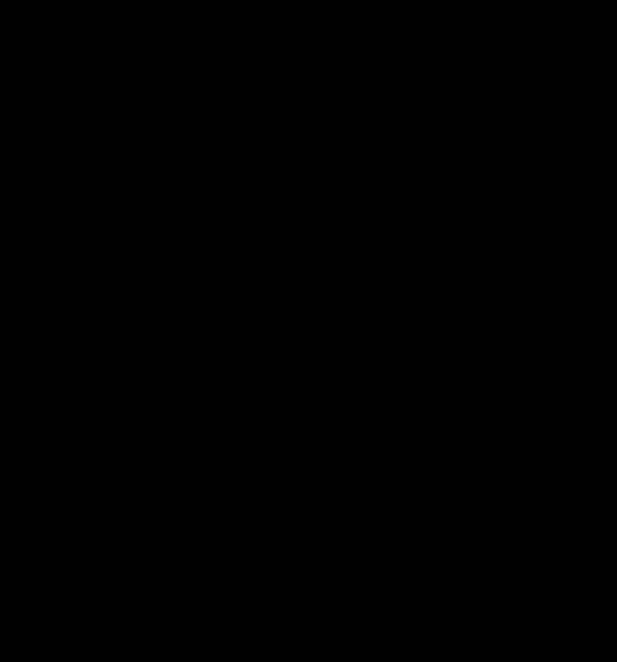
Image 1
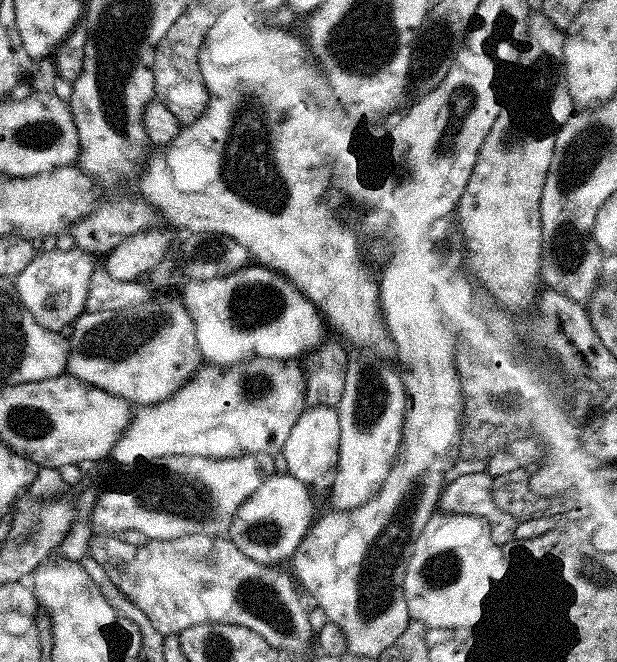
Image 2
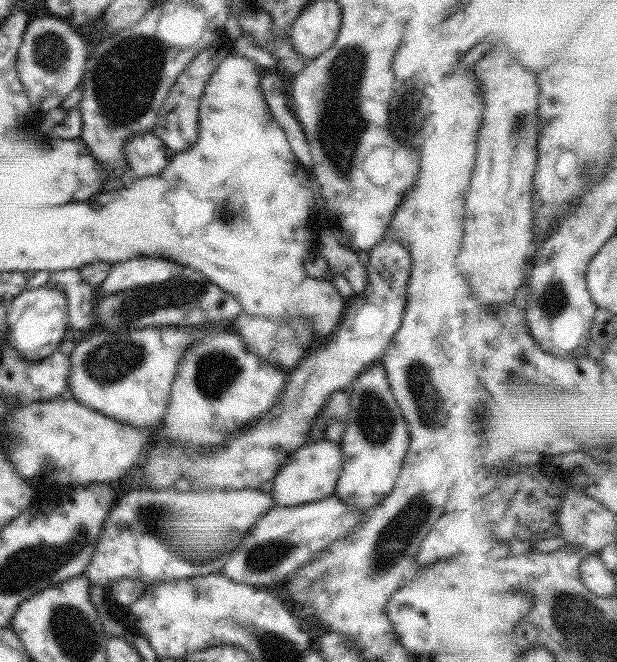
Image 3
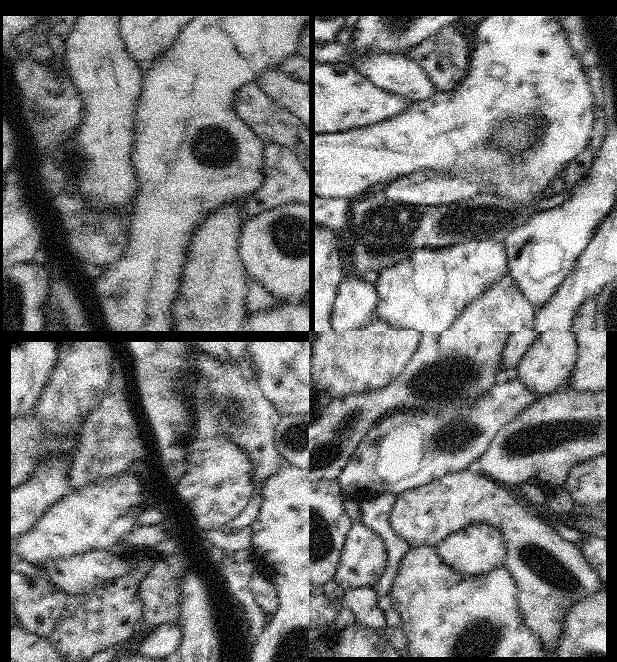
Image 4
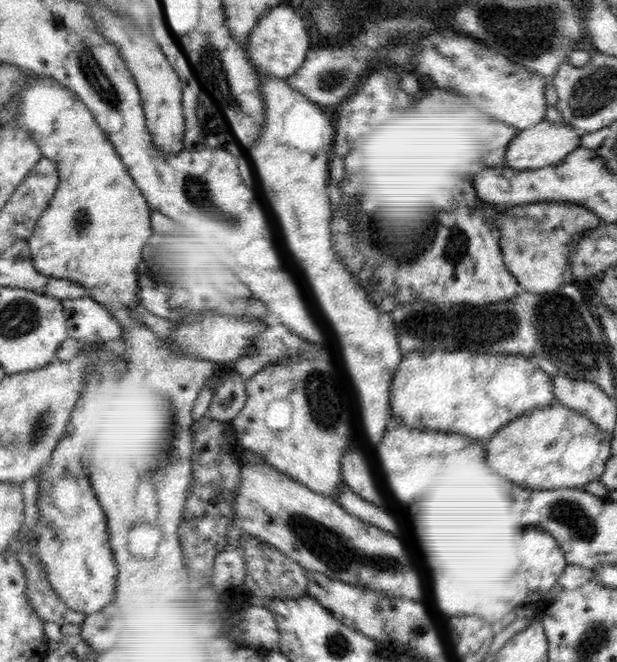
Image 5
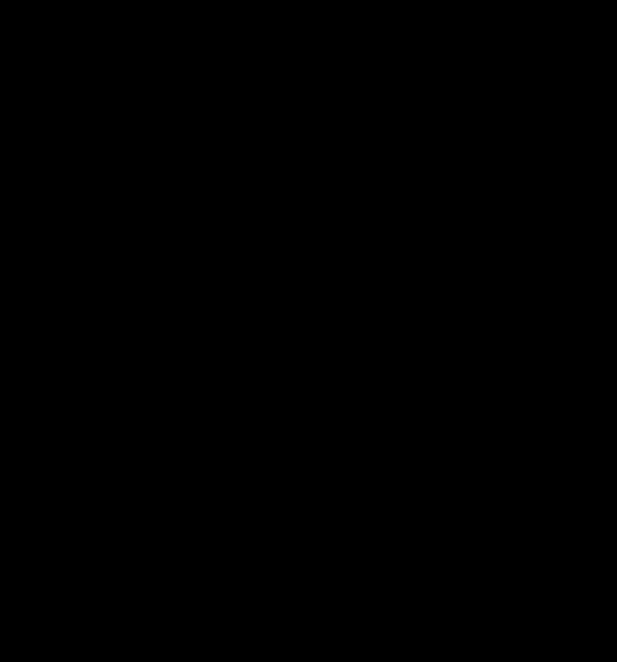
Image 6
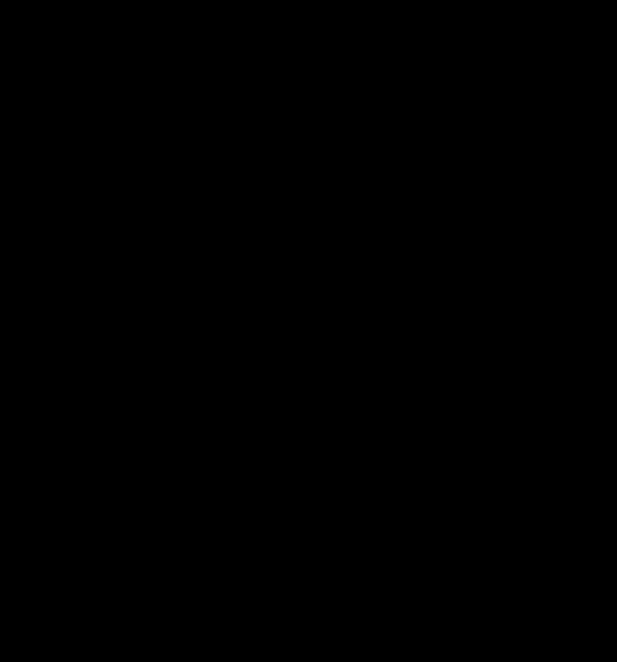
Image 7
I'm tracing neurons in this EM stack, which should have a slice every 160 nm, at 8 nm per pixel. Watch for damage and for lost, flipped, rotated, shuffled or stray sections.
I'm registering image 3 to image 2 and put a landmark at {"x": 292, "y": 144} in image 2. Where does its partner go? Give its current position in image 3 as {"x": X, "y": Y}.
{"x": 271, "y": 196}

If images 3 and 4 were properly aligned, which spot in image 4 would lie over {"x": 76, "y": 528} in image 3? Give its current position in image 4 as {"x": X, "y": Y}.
{"x": 325, "y": 445}

